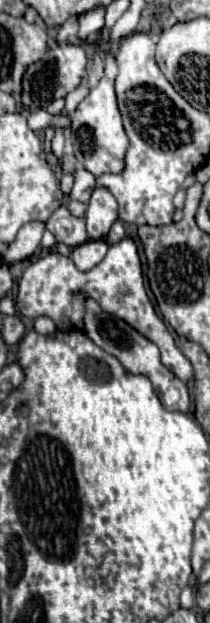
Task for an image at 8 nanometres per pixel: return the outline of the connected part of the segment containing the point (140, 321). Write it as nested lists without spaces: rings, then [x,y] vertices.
[[[131,238],[121,240],[119,244],[113,244],[109,248],[107,256],[95,268],[91,268],[87,272],[77,270],[73,260],[69,256],[61,256],[59,252],[49,252],[47,256],[29,264],[19,280],[17,308],[27,318],[49,316],[59,330],[71,330],[71,328],[81,330],[87,298],[93,298],[95,302],[99,302],[101,310],[125,320],[139,334],[153,340],[153,344],[157,344],[161,350],[161,362],[169,370],[173,370],[173,374],[177,374],[177,378],[181,378],[183,382],[193,378],[191,362],[177,348],[173,336],[165,326],[165,322],[157,316],[157,312],[145,292],[137,244]]]

